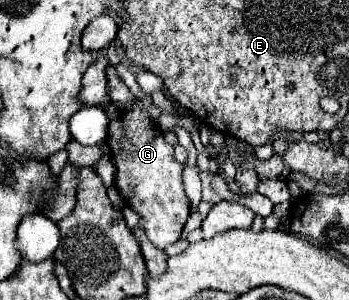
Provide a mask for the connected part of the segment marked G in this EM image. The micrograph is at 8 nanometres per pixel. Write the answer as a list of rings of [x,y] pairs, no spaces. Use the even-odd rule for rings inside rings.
[[[138,100],[134,110],[124,110],[110,122],[108,146],[116,166],[116,186],[120,196],[140,214],[150,242],[158,248],[166,248],[182,238],[184,222],[190,216],[190,204],[182,184],[184,166],[176,162],[174,148],[164,140],[162,130],[156,128],[150,114],[144,112],[140,104],[150,104],[150,100]]]

